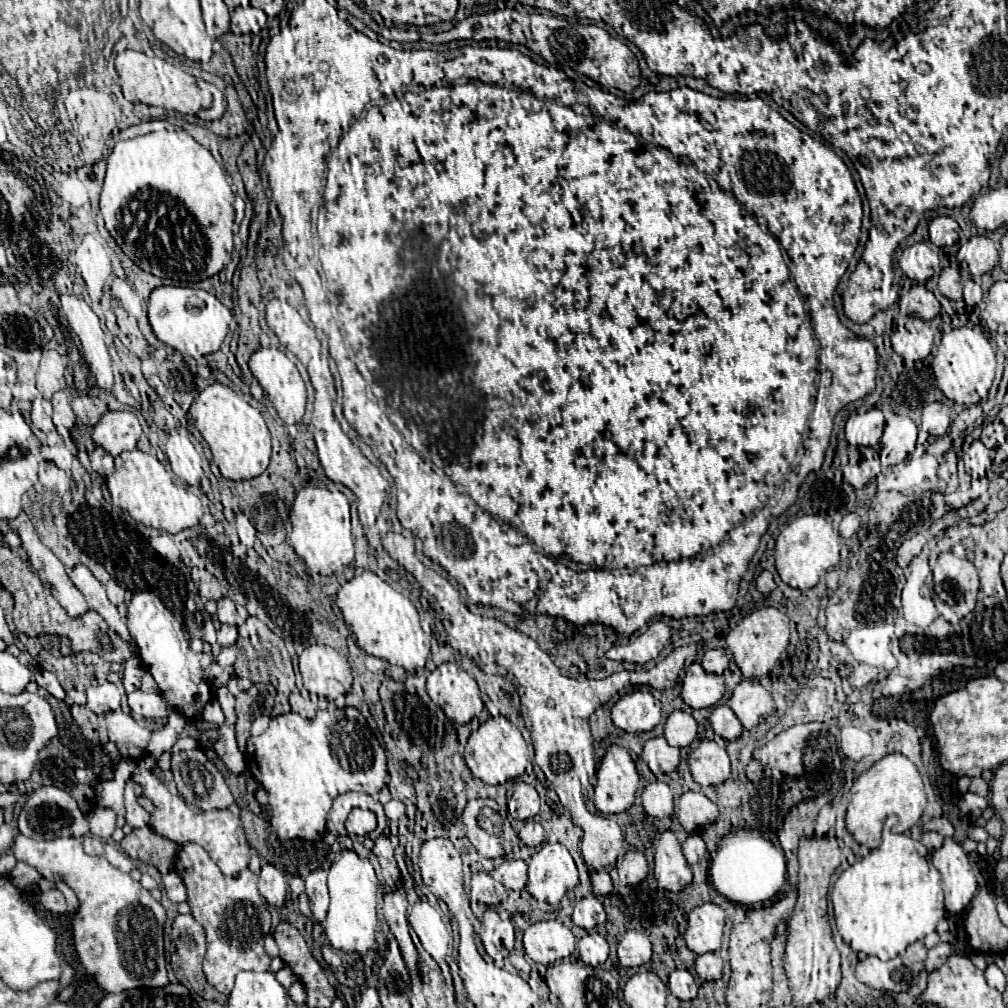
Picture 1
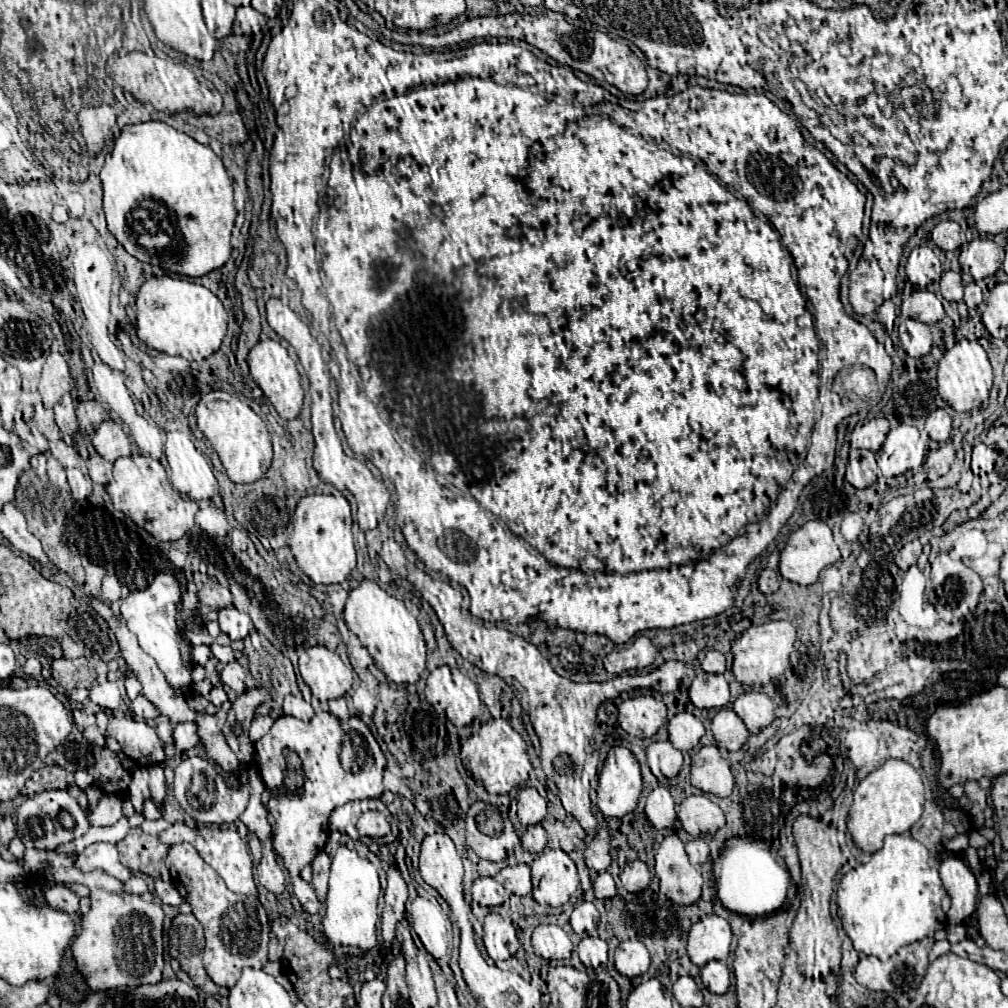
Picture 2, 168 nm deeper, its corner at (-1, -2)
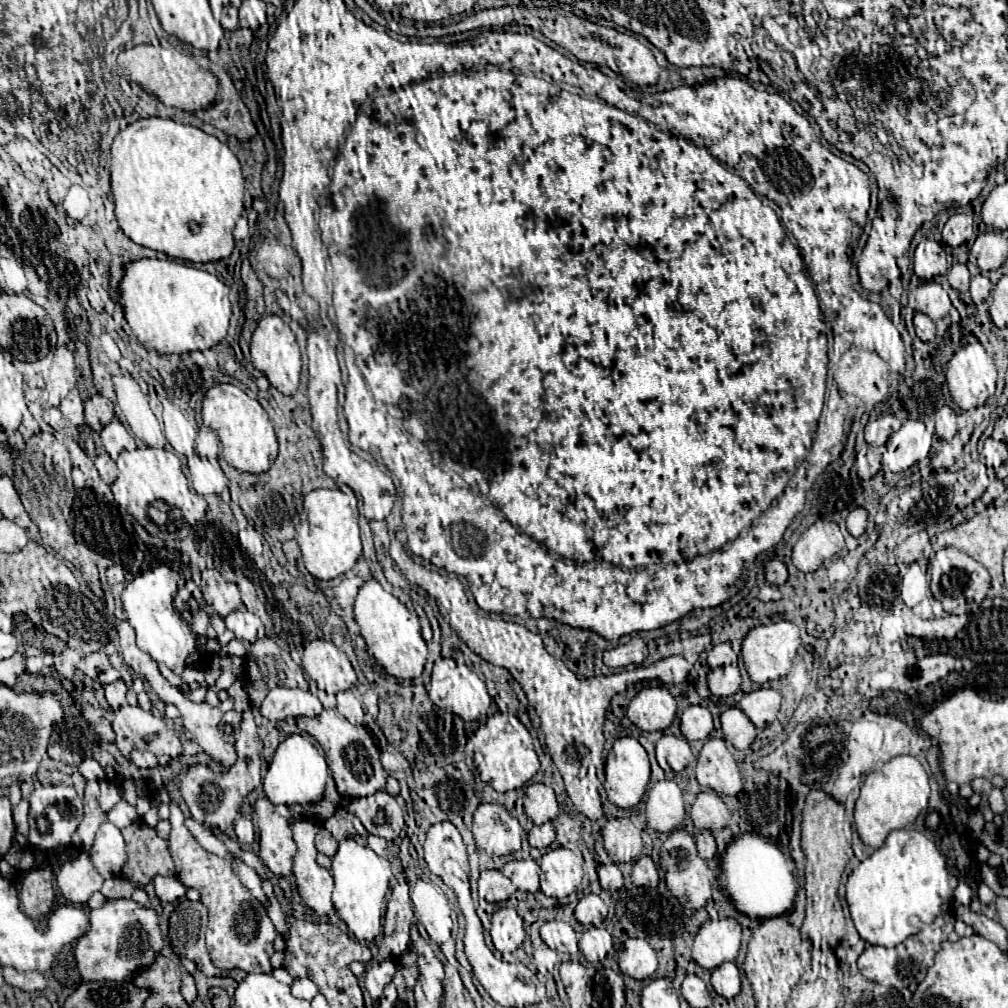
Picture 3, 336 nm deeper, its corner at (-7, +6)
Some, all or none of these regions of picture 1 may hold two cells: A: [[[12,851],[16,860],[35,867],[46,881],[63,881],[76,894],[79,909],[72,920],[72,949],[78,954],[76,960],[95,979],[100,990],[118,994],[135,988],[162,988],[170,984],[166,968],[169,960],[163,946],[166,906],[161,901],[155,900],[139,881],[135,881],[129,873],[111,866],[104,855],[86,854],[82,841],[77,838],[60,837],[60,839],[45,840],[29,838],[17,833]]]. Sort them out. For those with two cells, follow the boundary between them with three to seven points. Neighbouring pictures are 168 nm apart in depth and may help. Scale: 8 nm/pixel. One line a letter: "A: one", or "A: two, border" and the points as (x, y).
A: one

